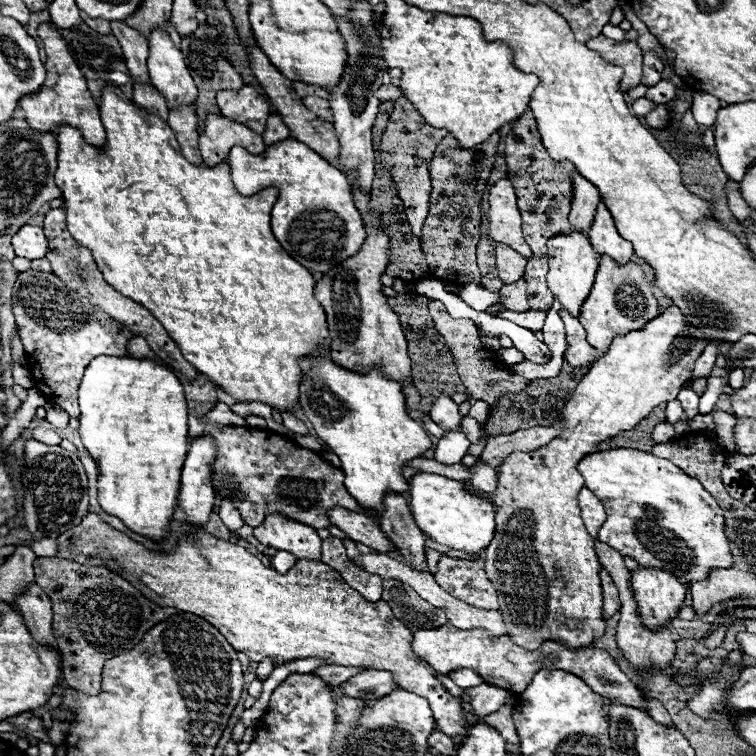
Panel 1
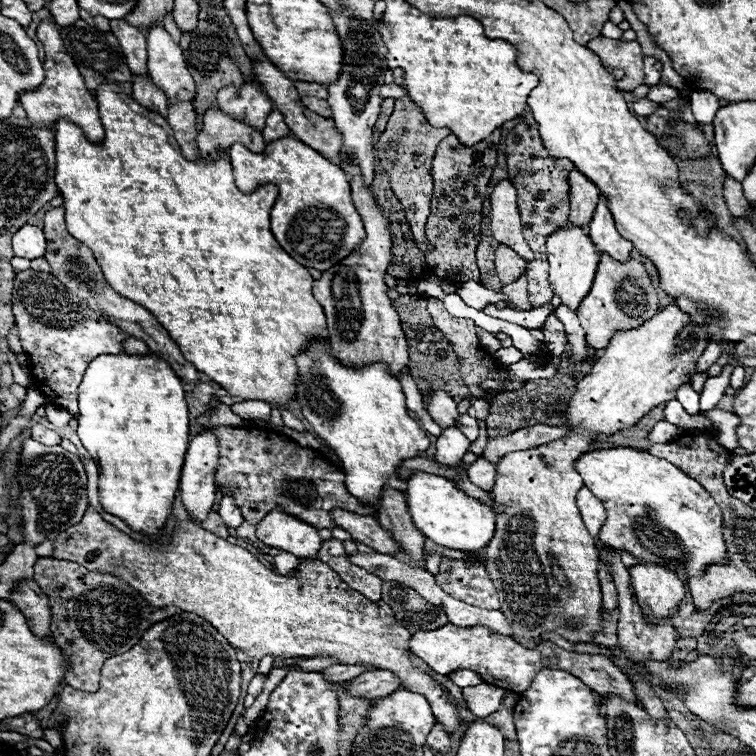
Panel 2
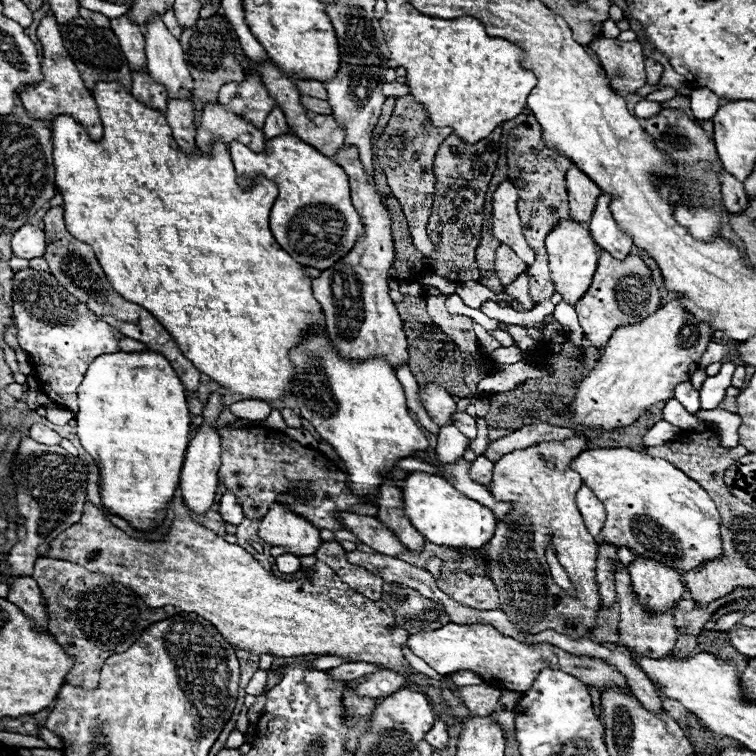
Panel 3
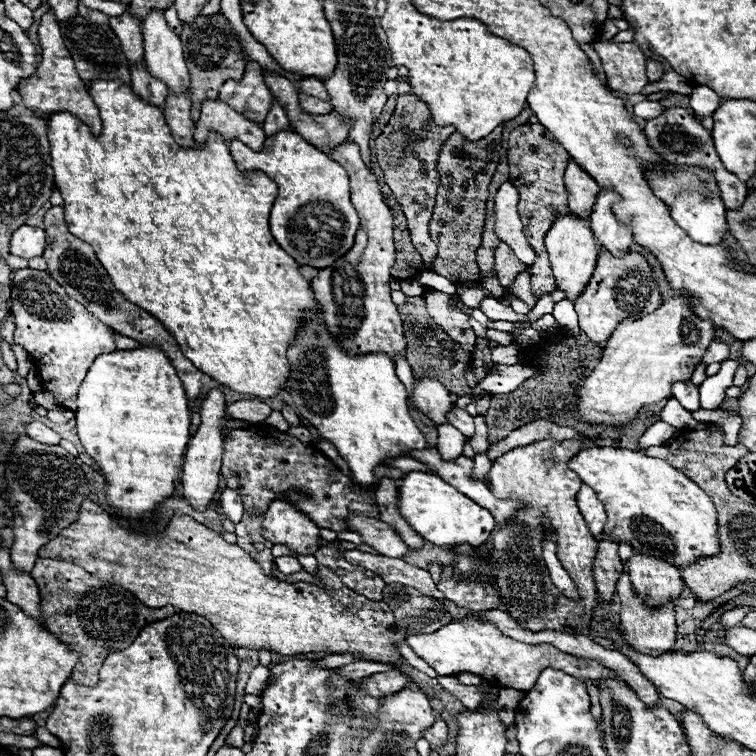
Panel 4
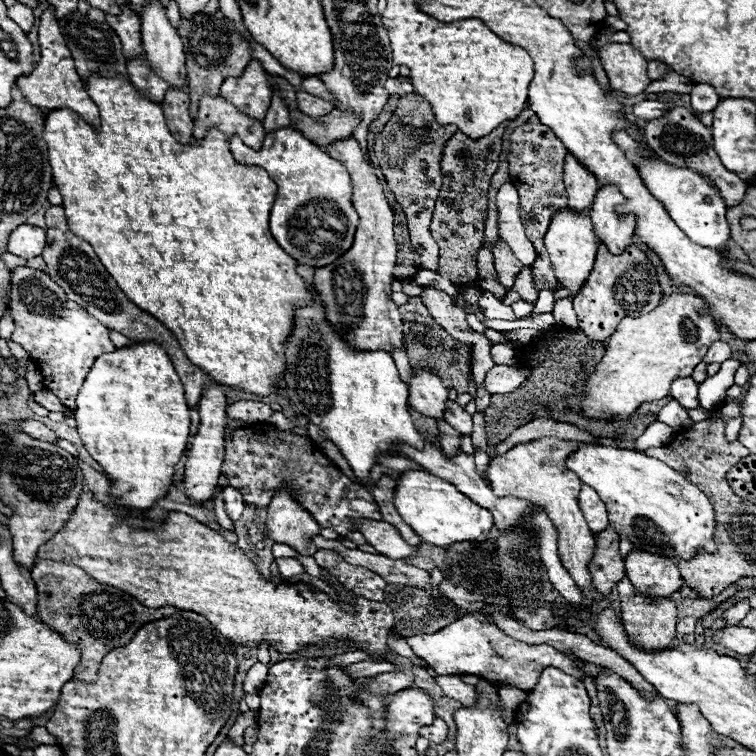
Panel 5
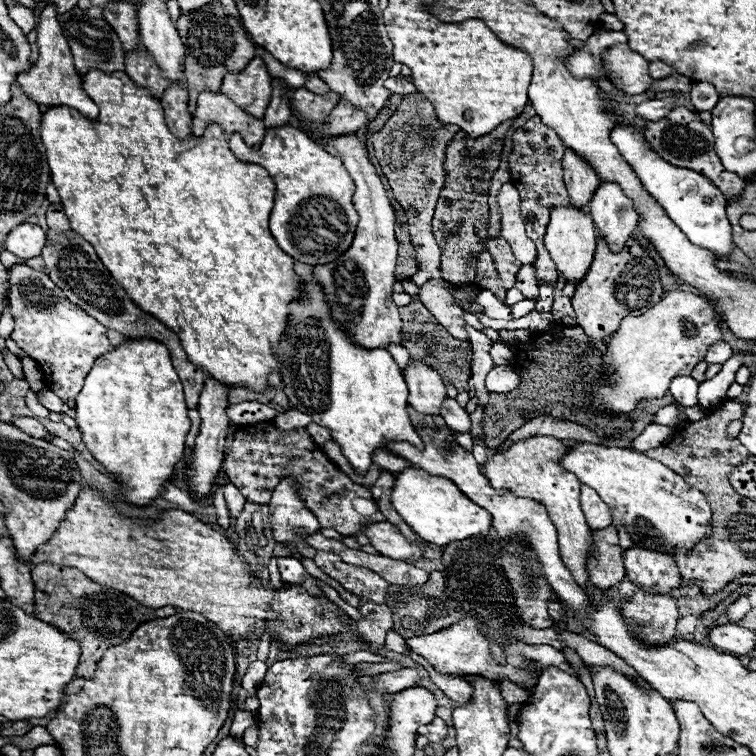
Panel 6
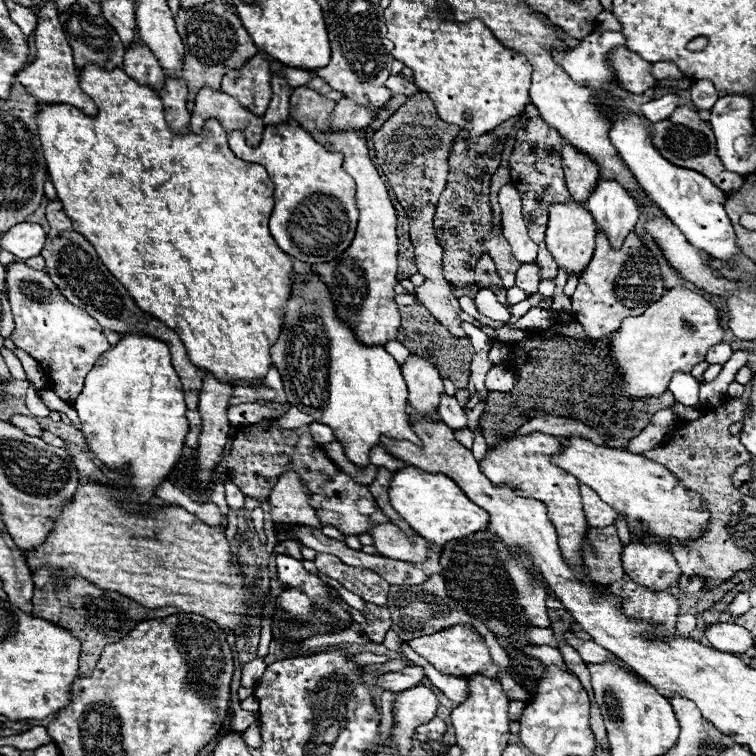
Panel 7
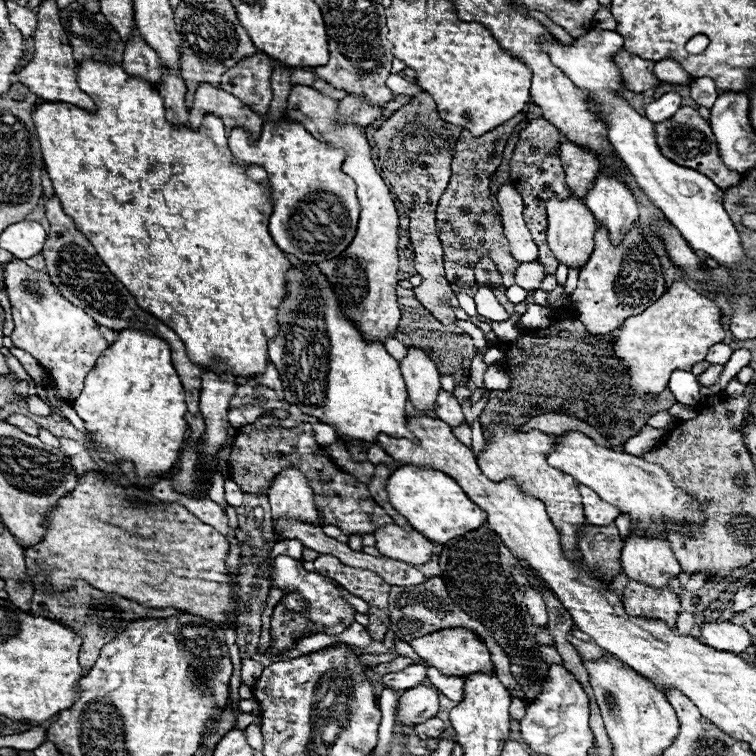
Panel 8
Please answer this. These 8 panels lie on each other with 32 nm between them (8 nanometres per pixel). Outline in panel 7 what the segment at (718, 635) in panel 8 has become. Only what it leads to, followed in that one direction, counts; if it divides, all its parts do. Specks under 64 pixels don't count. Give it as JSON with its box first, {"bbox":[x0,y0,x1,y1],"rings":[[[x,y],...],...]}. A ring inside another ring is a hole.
{"bbox":[706,624,754,654],"rings":[[[712,624],[706,628],[706,638],[712,648],[732,654],[744,654],[754,646],[754,634],[738,624]]]}

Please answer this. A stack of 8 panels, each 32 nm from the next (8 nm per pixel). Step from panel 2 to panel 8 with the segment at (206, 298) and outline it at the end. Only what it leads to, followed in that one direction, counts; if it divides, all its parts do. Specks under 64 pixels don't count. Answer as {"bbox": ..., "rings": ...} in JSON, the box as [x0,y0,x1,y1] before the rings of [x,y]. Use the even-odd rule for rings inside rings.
{"bbox":[32,60,292,378],"rings":[[[86,60],[78,66],[78,84],[96,102],[94,114],[82,112],[80,108],[62,102],[44,102],[32,114],[38,140],[44,150],[46,170],[54,184],[54,192],[64,206],[64,212],[74,220],[76,228],[92,242],[102,262],[128,288],[128,292],[136,298],[138,306],[168,324],[182,338],[182,342],[186,344],[188,358],[196,366],[210,368],[216,374],[232,374],[234,378],[256,378],[258,374],[264,374],[270,362],[268,342],[278,332],[278,308],[286,296],[286,272],[292,268],[290,260],[274,244],[268,232],[268,218],[272,212],[272,186],[268,184],[266,170],[262,166],[240,166],[234,160],[226,144],[226,128],[216,116],[206,116],[200,126],[200,132],[194,132],[190,128],[172,128],[164,118],[164,104],[158,90],[150,84],[144,84],[144,80],[128,76],[120,66],[106,66],[96,64],[94,60]]]}

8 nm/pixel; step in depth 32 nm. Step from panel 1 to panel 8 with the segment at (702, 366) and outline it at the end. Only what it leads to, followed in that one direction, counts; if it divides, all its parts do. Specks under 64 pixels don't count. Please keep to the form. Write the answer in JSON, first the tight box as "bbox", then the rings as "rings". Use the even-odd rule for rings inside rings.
{"bbox":[706,342,734,364],"rings":[[[720,342],[720,344],[716,344],[716,346],[712,346],[712,348],[708,350],[706,360],[708,360],[710,364],[726,364],[728,358],[732,356],[732,352],[734,352],[734,350],[732,350],[728,344]]]}

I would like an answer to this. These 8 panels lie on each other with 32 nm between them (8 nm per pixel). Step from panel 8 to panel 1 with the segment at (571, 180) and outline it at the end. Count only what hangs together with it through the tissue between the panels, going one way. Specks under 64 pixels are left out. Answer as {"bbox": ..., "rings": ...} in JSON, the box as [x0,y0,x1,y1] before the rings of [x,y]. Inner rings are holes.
{"bbox":[570,174,600,232],"rings":[[[576,174],[574,176],[574,200],[572,200],[572,210],[570,210],[572,230],[586,232],[592,226],[598,202],[600,202],[600,194],[594,188],[594,184],[590,184],[580,174]]]}

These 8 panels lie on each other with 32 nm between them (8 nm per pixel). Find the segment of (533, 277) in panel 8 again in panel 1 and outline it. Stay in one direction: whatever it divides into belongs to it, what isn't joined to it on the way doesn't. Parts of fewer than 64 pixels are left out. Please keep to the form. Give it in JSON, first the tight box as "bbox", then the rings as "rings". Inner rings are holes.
{"bbox":[500,280,528,312],"rings":[[[518,280],[514,284],[504,284],[500,288],[500,310],[512,310],[512,312],[526,312],[528,302],[526,302],[526,284],[524,280]]]}

